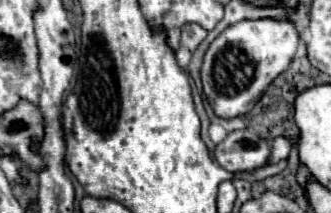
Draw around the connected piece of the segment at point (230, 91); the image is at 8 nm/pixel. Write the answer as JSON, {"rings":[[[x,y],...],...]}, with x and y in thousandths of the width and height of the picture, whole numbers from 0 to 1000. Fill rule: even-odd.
{"rings":[[[740,89],[686,127],[631,221],[607,315],[613,427],[662,549],[734,549],[897,249],[903,155],[873,89]]]}

